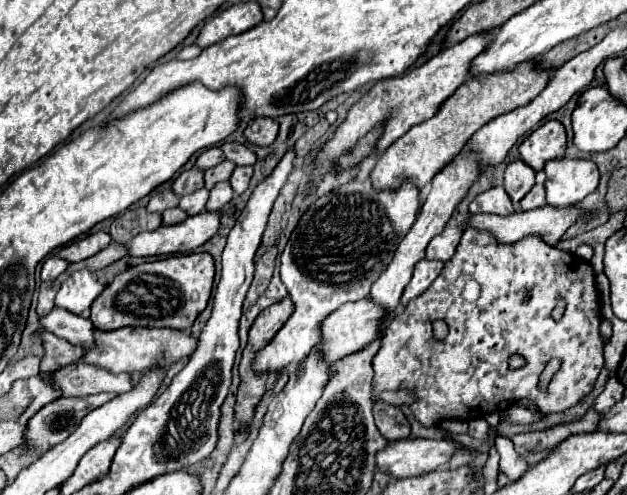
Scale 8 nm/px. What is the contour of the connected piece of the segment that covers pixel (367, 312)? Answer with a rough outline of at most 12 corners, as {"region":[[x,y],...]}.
{"region":[[370,298],[322,322],[322,356],[336,362],[384,336],[386,312]]}

